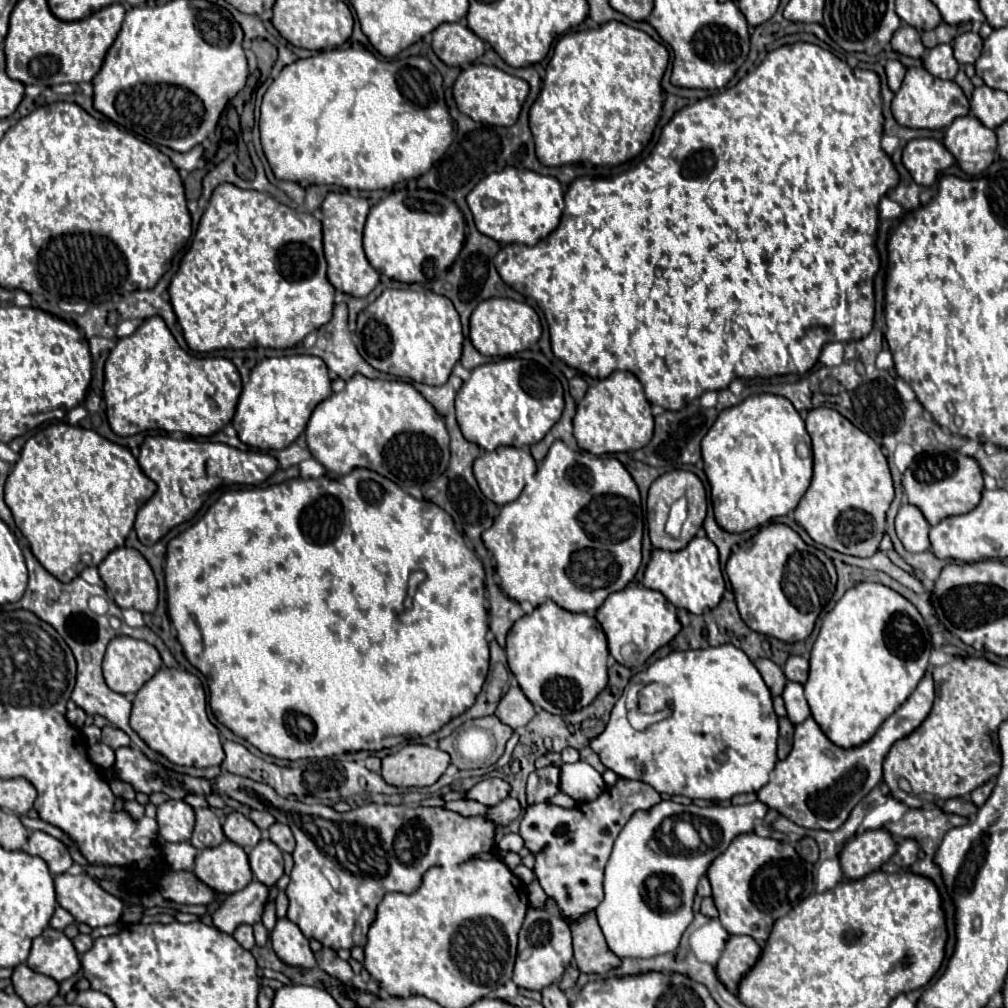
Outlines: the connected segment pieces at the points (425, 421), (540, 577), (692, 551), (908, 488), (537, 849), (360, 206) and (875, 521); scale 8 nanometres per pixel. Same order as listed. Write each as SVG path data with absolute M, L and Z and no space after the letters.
M355 374L351 380L347 380L341 392L331 394L313 410L305 436L313 458L319 460L329 472L349 474L349 470L367 468L393 480L405 490L413 484L423 486L433 482L449 464L449 432L443 416L437 414L437 410L423 398L419 390L397 380L371 380L363 374Z
M553 442L547 458L543 460L541 468L537 470L535 478L523 488L521 496L509 504L505 504L499 512L499 516L495 518L493 526L489 530L485 530L483 534L483 542L487 546L489 542L489 552L495 558L497 564L497 574L501 578L501 588L503 592L517 600L517 602L531 602L533 606L539 606L547 600L557 602L561 608L569 610L569 612L585 612L585 614L593 614L611 592L619 592L623 590L635 576L635 572L641 566L641 536L643 536L643 514L641 514L641 498L639 498L639 490L637 484L633 482L631 474L625 470L625 466L617 460L617 458L597 458L597 456L589 456L589 454L577 454L573 452L569 446L565 446L565 442Z
M695 536L685 550L667 552L667 550L653 550L651 562L645 568L643 586L665 594L665 598L675 604L677 608L685 608L691 614L703 614L719 604L725 592L725 580L721 574L717 546L709 542L709 538Z
M959 450L923 452L903 474L903 490L909 498L909 504L917 506L931 526L947 516L971 512L979 504L983 488L981 466L975 458L965 456Z
M619 778L617 784L609 786L597 800L579 802L571 810L551 802L527 806L519 824L519 836L525 848L535 856L533 874L537 882L557 904L563 918L577 922L585 914L597 910L603 898L603 868L617 834L637 810L651 810L657 802L661 802L661 796L651 786L639 780Z
M329 192L321 206L323 210L323 248L329 264L327 278L345 294L351 296L367 296L379 284L379 272L369 264L363 250L363 226L369 214L369 202L363 196L355 196L349 192Z
M819 406L809 410L805 424L813 442L813 480L799 506L795 508L795 522L803 526L817 544L823 544L841 554L869 558L879 550L879 542L885 534L885 516L895 498L887 458L881 452L881 446L873 438L869 438L869 434L853 426L845 416L841 416L833 408Z

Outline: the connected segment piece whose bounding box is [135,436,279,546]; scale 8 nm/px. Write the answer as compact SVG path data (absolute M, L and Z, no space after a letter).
M147 436L141 444L139 454L141 470L157 484L157 492L145 506L137 512L135 532L139 540L147 546L157 544L171 528L191 520L201 508L207 492L223 484L251 484L259 486L275 470L277 460L265 452L241 452L219 442L197 442L191 438L171 438L171 436Z

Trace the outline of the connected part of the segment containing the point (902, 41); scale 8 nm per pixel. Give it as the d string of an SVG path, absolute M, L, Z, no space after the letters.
M905 24L893 34L891 46L895 52L911 56L911 58L921 58L921 54L925 54L921 34L917 30L913 30L913 26L905 26Z

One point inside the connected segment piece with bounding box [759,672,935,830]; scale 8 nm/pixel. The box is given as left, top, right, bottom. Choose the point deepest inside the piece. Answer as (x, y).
(818, 785)

